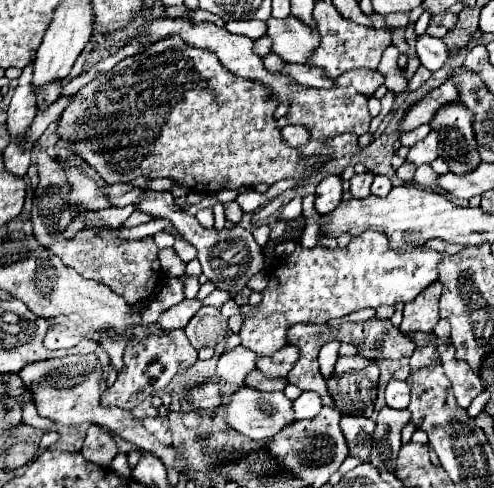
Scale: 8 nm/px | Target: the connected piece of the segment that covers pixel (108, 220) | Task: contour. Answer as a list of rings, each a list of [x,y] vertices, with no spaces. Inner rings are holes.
[[[128,204],[128,206],[124,206],[124,208],[106,208],[106,210],[100,210],[100,212],[86,212],[86,214],[78,216],[78,218],[74,218],[74,220],[70,222],[70,226],[64,230],[62,238],[72,238],[76,232],[80,232],[80,230],[84,230],[84,228],[88,228],[88,226],[94,226],[94,228],[98,228],[98,226],[118,228],[118,226],[122,226],[122,222],[124,222],[134,210],[136,210],[134,204],[132,204],[132,206]]]

